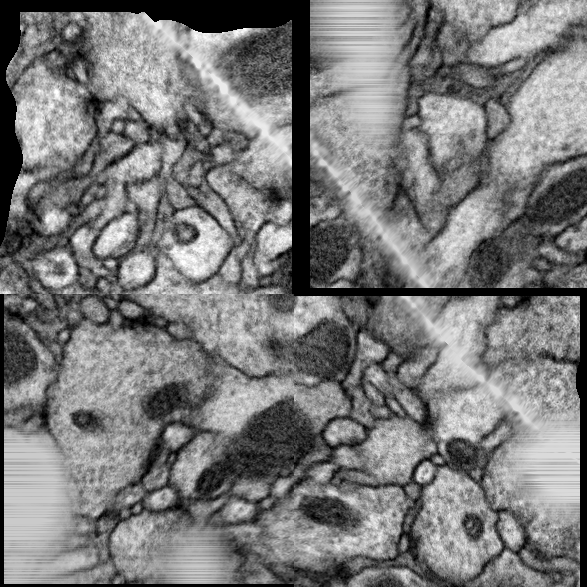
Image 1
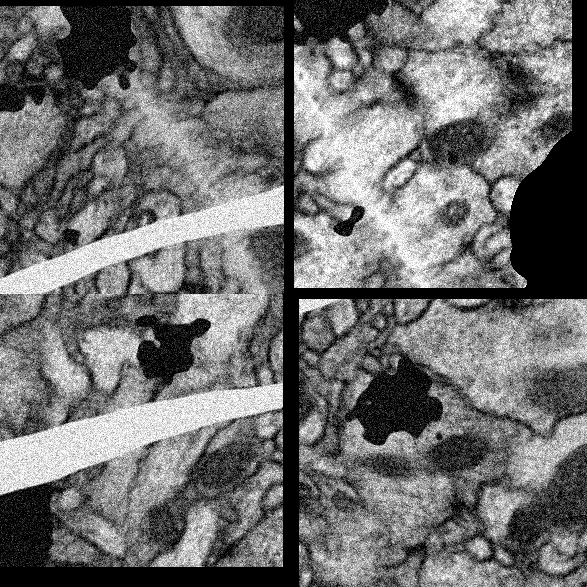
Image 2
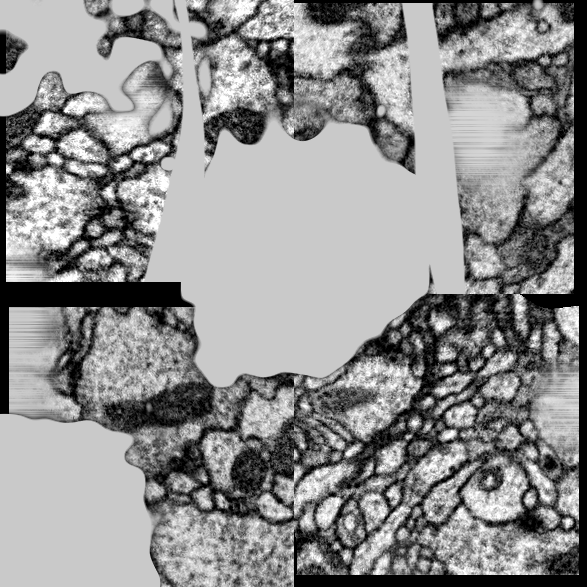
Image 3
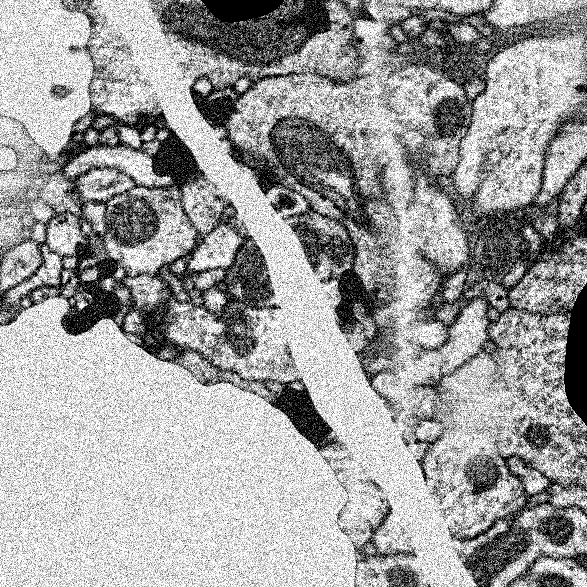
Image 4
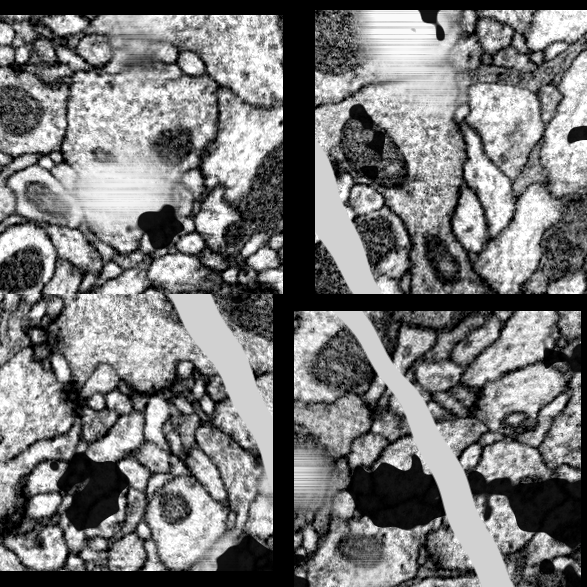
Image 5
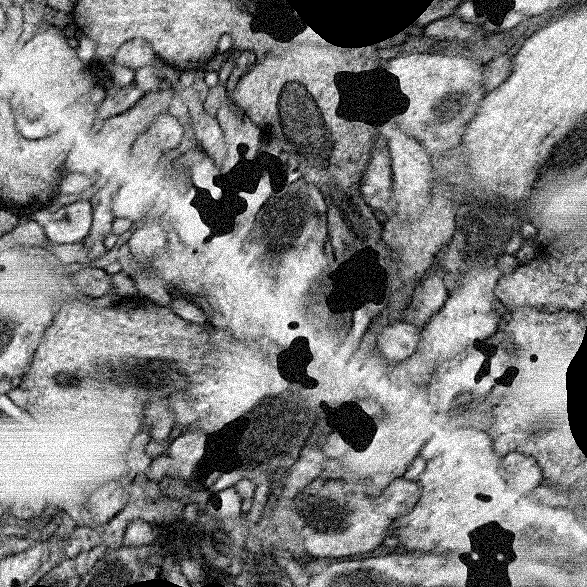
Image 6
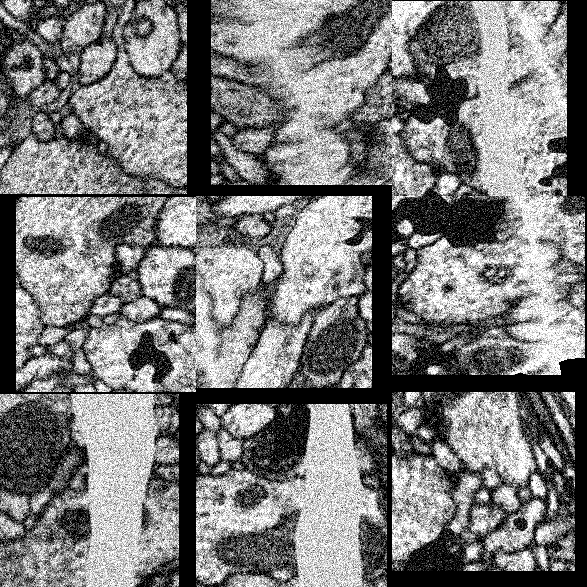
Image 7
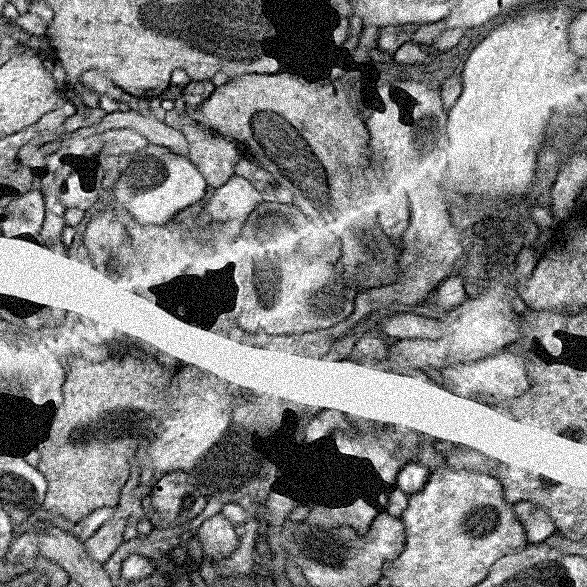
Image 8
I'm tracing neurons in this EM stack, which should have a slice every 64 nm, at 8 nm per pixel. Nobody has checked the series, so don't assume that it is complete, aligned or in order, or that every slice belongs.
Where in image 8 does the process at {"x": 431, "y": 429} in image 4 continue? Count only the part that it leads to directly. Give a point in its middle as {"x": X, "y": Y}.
{"x": 413, "y": 477}

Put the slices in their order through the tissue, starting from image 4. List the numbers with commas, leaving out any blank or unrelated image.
4, 8, 6, 5, 1, 7, 2, 3

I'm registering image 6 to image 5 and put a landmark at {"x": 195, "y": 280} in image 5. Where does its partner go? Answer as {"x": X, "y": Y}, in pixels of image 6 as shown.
{"x": 157, "y": 511}

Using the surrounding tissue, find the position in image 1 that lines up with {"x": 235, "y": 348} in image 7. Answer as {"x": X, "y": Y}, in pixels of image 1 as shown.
{"x": 451, "y": 187}

